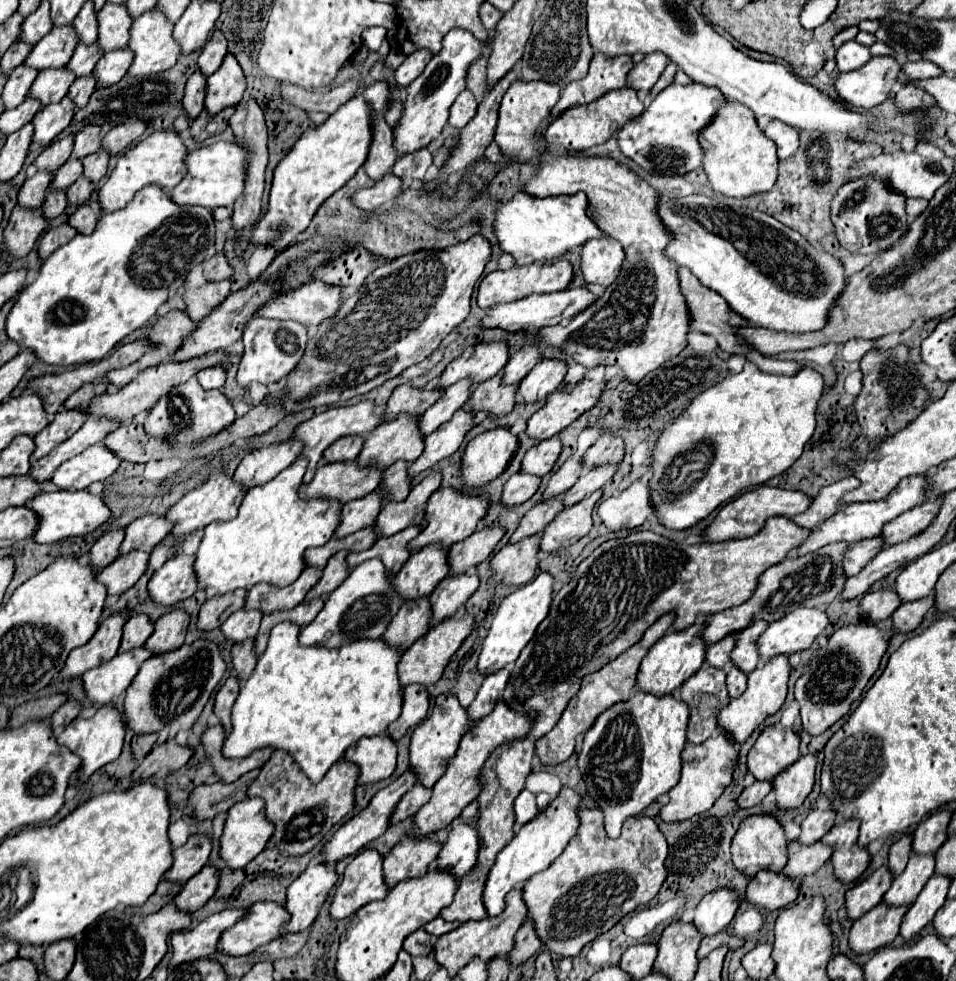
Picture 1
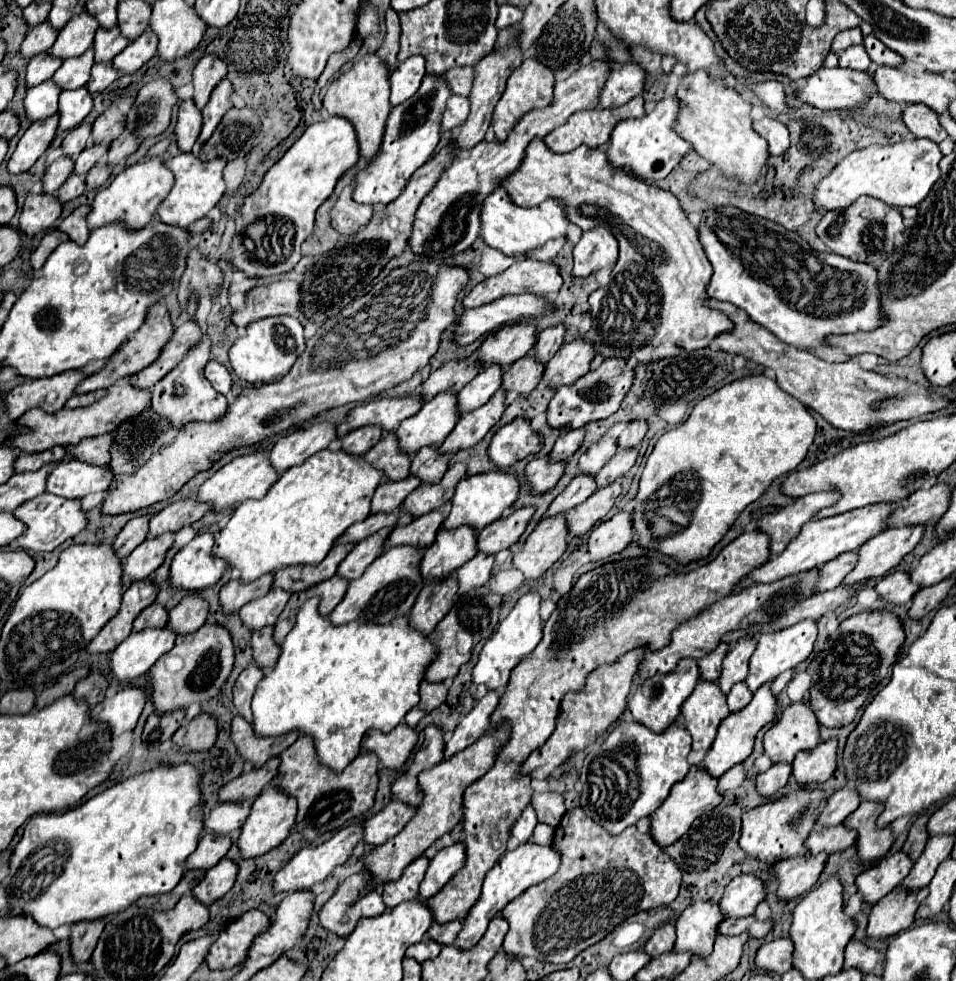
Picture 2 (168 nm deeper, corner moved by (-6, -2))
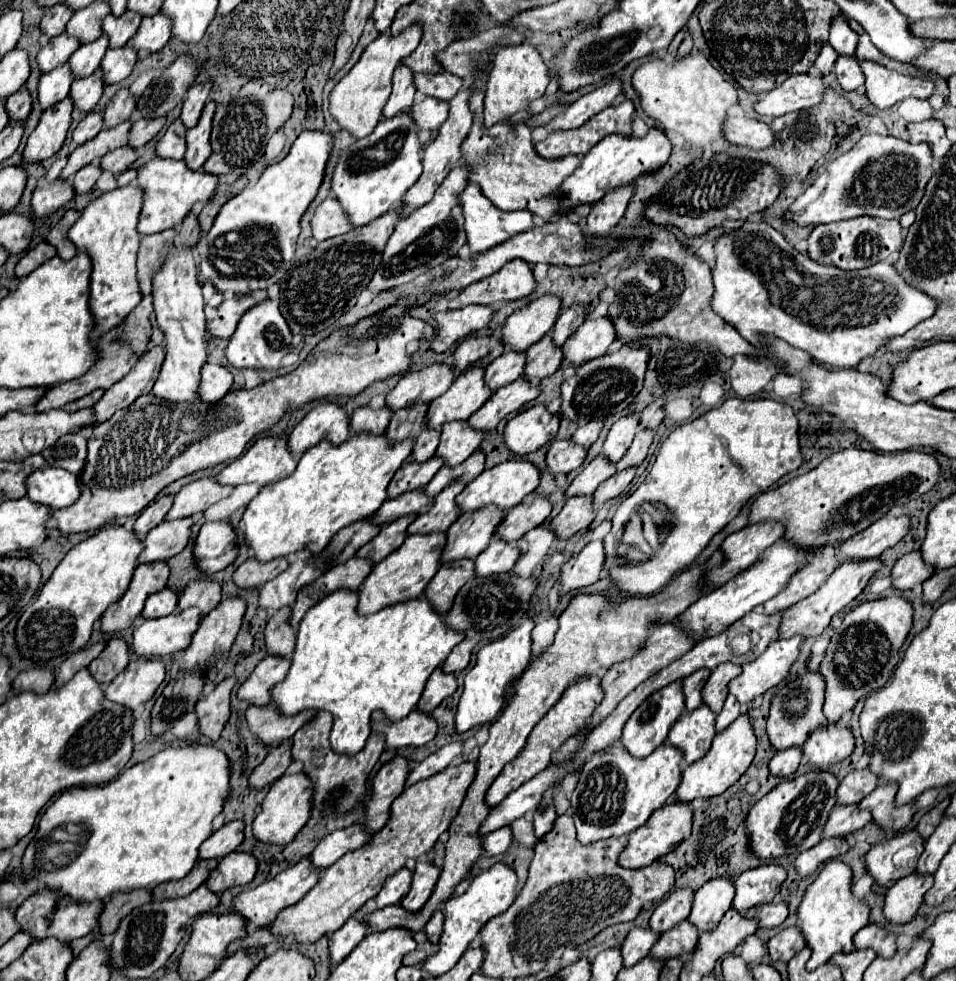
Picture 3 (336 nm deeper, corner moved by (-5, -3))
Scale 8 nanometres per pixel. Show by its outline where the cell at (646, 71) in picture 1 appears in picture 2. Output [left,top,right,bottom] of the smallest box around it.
[599,64,647,108]

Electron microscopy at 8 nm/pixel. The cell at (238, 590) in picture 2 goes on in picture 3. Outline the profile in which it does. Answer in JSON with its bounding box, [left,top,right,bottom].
[234,557,288,587]

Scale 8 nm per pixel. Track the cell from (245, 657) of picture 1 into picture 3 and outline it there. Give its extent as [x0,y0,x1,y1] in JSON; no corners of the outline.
[264,607,296,657]

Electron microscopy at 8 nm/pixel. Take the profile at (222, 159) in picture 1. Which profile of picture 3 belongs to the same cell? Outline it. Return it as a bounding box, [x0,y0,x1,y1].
[136,159,218,235]

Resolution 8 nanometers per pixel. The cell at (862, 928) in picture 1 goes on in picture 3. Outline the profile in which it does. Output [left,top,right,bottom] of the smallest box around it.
[884,871,934,923]

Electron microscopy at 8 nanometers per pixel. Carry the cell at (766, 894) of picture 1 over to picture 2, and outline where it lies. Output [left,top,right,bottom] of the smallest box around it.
[771,854,827,900]

